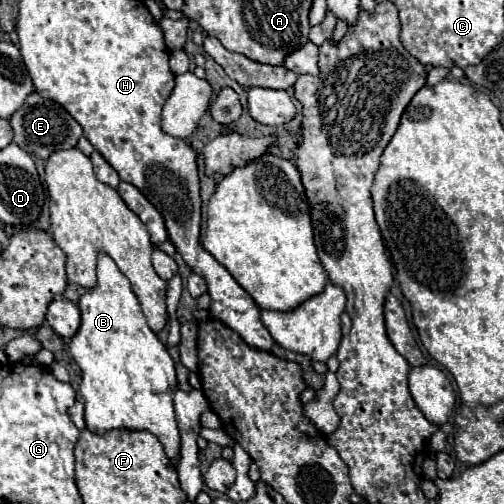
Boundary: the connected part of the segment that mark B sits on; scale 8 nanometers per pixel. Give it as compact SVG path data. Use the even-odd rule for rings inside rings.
M106 254L98 258L98 286L80 302L82 324L70 342L70 354L82 370L78 392L84 398L84 420L92 434L108 430L148 430L154 434L172 464L180 458L180 432L172 394L178 386L176 370L166 346L148 328L128 278Z

